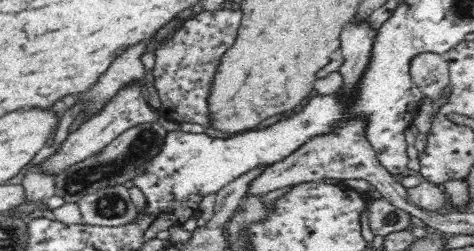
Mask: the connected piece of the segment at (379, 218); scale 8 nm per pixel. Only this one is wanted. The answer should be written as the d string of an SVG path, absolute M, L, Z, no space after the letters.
M385 197L374 200L369 206L368 223L374 235L388 235L395 231L410 229L410 214L394 207Z

